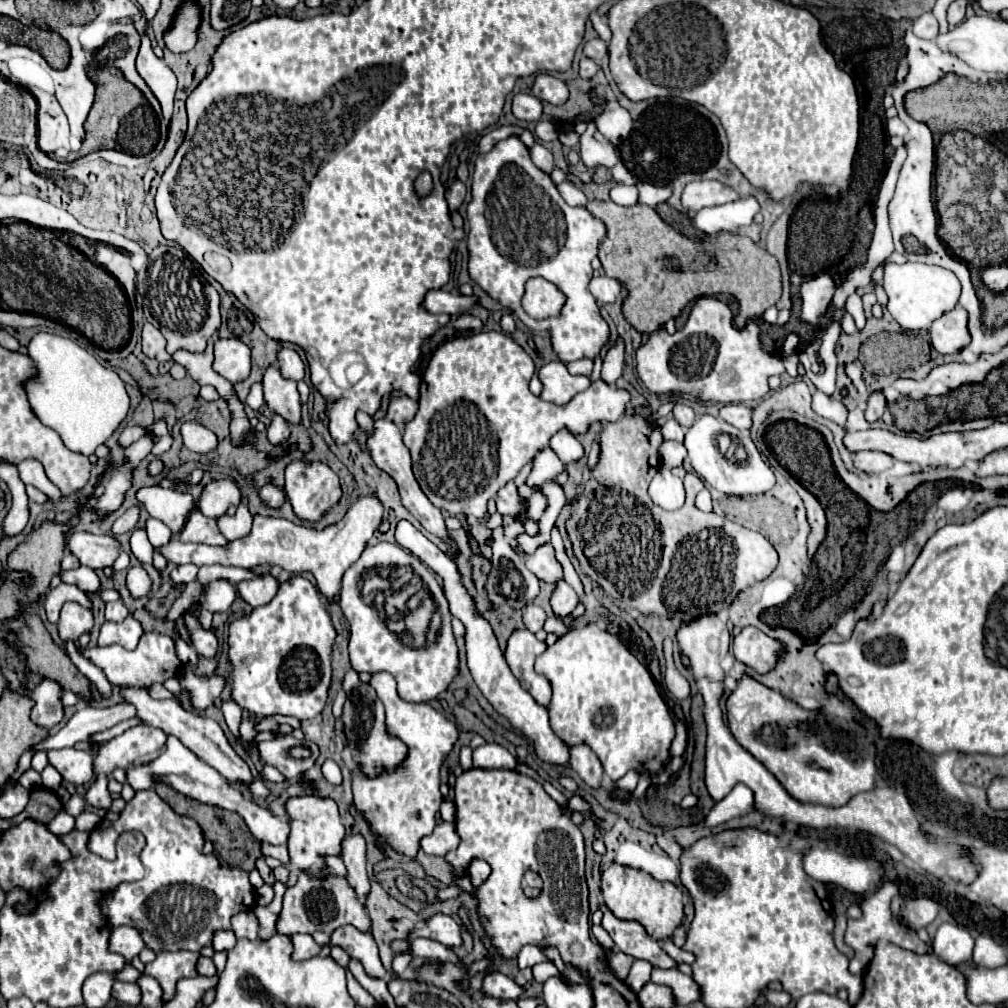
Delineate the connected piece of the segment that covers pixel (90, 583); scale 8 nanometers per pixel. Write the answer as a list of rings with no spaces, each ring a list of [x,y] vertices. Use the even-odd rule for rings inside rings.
[[[79,566],[75,570],[61,570],[59,576],[61,576],[61,582],[73,584],[85,592],[99,590],[99,578],[97,578],[95,570],[91,570],[87,566]]]

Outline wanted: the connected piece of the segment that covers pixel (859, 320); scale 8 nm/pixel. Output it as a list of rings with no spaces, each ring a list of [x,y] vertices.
[[[851,294],[847,298],[847,304],[845,304],[847,312],[853,316],[855,320],[855,326],[857,326],[857,332],[861,332],[865,328],[865,316],[863,316],[863,306],[861,306],[861,296],[859,294]]]

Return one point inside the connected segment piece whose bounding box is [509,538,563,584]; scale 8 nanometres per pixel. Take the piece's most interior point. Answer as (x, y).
(542, 562)

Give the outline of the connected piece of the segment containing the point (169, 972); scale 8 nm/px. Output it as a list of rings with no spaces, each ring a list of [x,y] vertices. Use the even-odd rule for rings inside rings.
[[[177,950],[177,952],[159,952],[155,962],[145,966],[145,974],[151,974],[159,984],[163,986],[165,1000],[171,1000],[175,996],[175,984],[181,978],[197,976],[195,964],[197,964],[199,952],[189,950]]]

